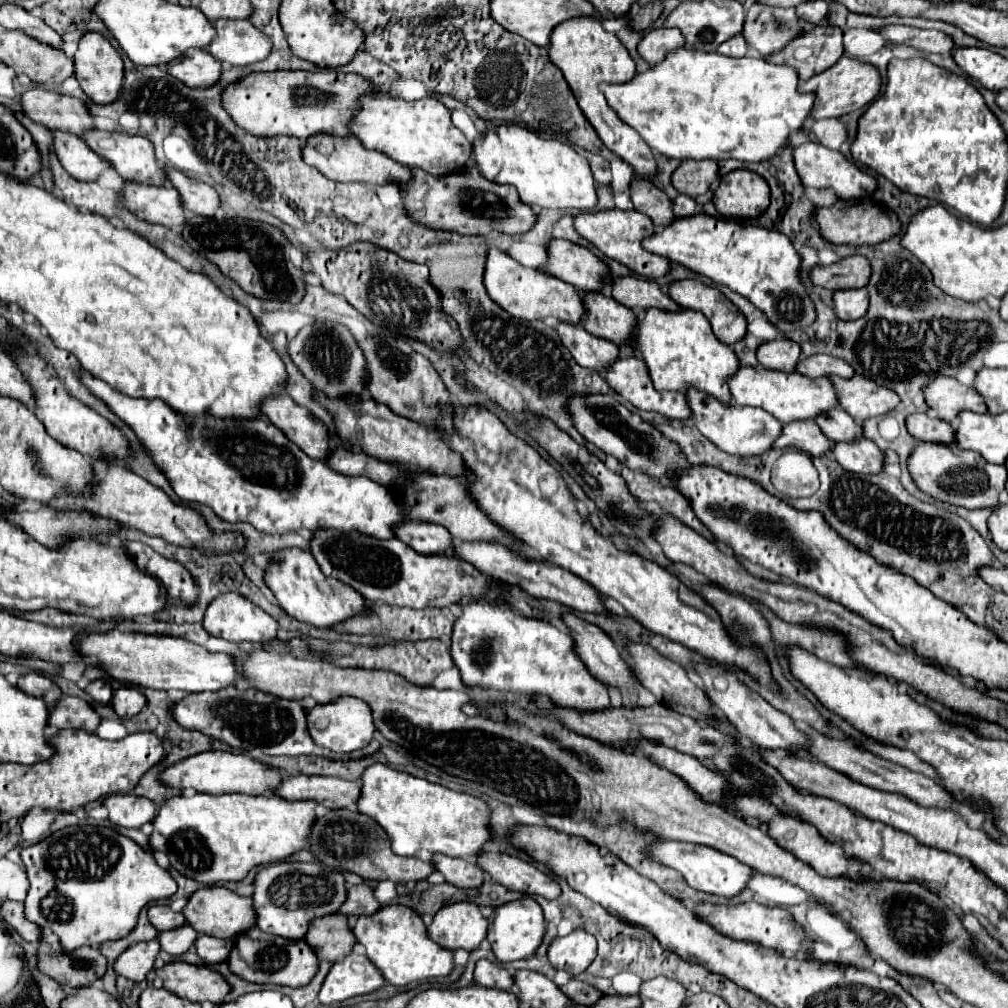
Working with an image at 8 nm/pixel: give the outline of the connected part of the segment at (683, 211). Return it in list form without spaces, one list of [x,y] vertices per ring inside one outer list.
[[[675,197],[673,199],[673,213],[677,215],[677,217],[687,217],[687,215],[693,215],[695,213],[695,209],[693,207],[697,207],[697,203],[693,203],[693,199],[691,197]]]

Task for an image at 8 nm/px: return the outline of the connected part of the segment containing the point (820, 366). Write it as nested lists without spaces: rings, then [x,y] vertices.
[[[831,355],[803,357],[803,361],[799,361],[795,371],[805,375],[805,377],[811,377],[811,379],[823,377],[823,375],[839,375],[839,377],[851,377],[853,375],[853,369],[849,363],[845,363],[843,359],[831,357]]]

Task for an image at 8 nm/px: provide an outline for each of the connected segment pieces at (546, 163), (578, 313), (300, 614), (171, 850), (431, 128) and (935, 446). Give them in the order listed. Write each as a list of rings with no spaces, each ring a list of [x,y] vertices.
[[[517,123],[491,127],[481,139],[473,141],[473,159],[483,177],[493,183],[513,185],[527,205],[575,211],[593,209],[597,205],[595,179],[589,163],[571,145],[555,139],[541,139],[535,131]]]
[[[489,249],[489,253],[487,253],[483,285],[487,289],[487,295],[501,309],[505,309],[507,313],[511,313],[513,317],[519,317],[519,319],[555,317],[557,321],[577,325],[579,319],[583,317],[583,311],[585,311],[581,297],[579,297],[579,291],[573,285],[569,285],[549,273],[523,267],[521,263],[517,263],[505,251],[499,251],[499,249]]]
[[[283,549],[273,557],[279,557],[279,563],[273,563],[271,567],[267,567],[265,581],[269,589],[275,593],[279,605],[293,619],[321,627],[321,629],[329,629],[337,623],[345,623],[347,619],[357,617],[361,613],[361,607],[365,607],[363,595],[351,589],[351,585],[343,581],[325,577],[311,553],[303,549]]]
[[[175,795],[163,801],[159,813],[153,819],[153,833],[149,837],[149,847],[153,851],[165,853],[171,865],[185,877],[195,879],[205,885],[225,883],[225,881],[241,881],[253,867],[267,865],[275,861],[283,861],[295,849],[303,847],[311,825],[317,817],[315,801],[287,801],[279,795]]]
[[[363,95],[361,109],[347,127],[363,147],[381,151],[405,167],[419,167],[431,175],[457,171],[471,157],[469,139],[451,123],[449,109],[435,97],[403,101],[389,95]]]
[[[921,443],[917,445],[909,459],[907,469],[911,473],[913,483],[929,497],[961,505],[967,509],[981,509],[981,507],[995,507],[999,493],[1005,489],[1007,469],[1005,465],[991,465],[979,457],[979,453],[967,453],[959,449],[955,443],[941,445],[941,443]]]

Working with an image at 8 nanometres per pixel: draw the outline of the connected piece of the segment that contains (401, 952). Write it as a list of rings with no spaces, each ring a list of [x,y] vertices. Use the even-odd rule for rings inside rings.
[[[387,905],[373,915],[361,915],[353,921],[353,935],[357,943],[365,947],[371,963],[381,969],[383,979],[391,985],[409,985],[429,977],[447,977],[453,969],[451,951],[427,937],[421,915],[411,907]]]

